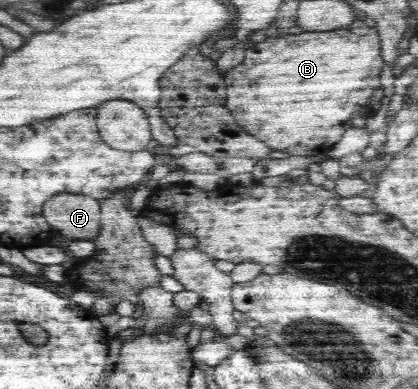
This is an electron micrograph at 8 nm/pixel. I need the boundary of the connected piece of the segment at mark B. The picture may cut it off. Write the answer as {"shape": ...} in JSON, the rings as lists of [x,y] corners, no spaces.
{"shape":[[[355,18],[351,25],[331,31],[266,38],[246,49],[243,63],[224,75],[224,106],[244,131],[263,140],[263,143],[275,151],[291,153],[291,156],[295,153],[307,156],[309,151],[328,149],[351,127],[351,113],[365,111],[369,97],[381,85],[381,67],[385,62],[379,51],[380,39],[376,28],[367,26],[359,18]]]}

